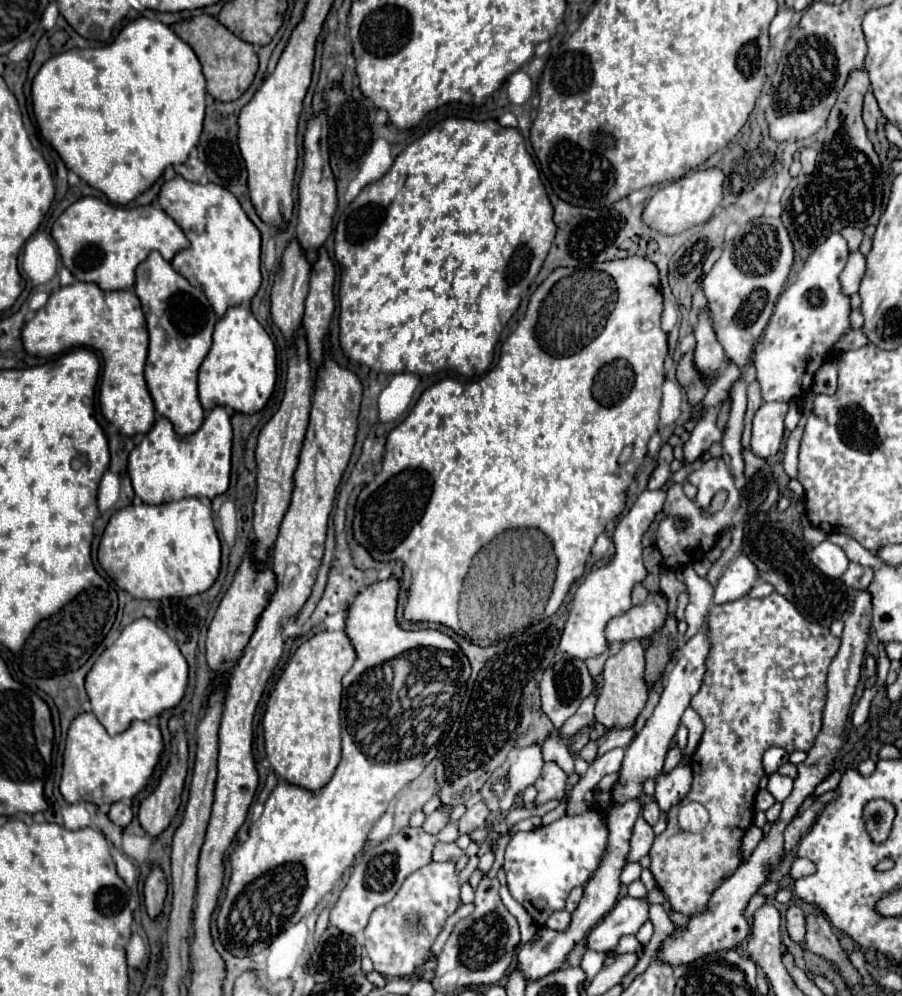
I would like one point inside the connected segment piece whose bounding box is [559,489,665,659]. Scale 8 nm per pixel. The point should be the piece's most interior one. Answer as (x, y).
(605, 593)

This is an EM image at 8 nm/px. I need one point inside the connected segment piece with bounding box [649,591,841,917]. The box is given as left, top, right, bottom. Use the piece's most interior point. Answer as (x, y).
(765, 683)

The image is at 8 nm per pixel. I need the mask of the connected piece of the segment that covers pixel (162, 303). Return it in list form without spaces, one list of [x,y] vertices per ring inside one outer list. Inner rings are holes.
[[[153,251],[147,261],[137,267],[135,293],[141,299],[149,329],[145,379],[155,409],[161,417],[173,423],[175,433],[191,435],[203,425],[205,419],[205,411],[197,397],[197,375],[203,359],[211,349],[217,315],[205,293],[181,277],[157,251]]]

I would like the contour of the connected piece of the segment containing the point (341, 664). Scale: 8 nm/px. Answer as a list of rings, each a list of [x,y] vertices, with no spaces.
[[[345,629],[321,631],[303,641],[275,685],[263,717],[265,751],[273,771],[287,783],[319,791],[341,761],[341,679],[355,661]]]

